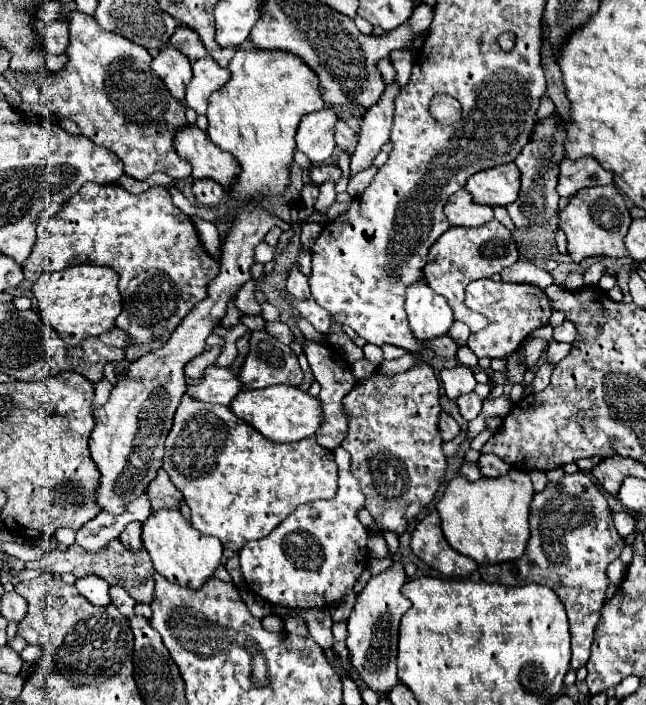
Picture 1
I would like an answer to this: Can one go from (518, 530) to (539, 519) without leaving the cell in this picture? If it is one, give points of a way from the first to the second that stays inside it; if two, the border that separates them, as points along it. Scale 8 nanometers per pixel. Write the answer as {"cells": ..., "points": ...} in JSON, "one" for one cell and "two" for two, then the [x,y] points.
{"cells":"two","points":[[479,567],[503,564],[523,558],[530,539],[530,506],[536,492]]}

